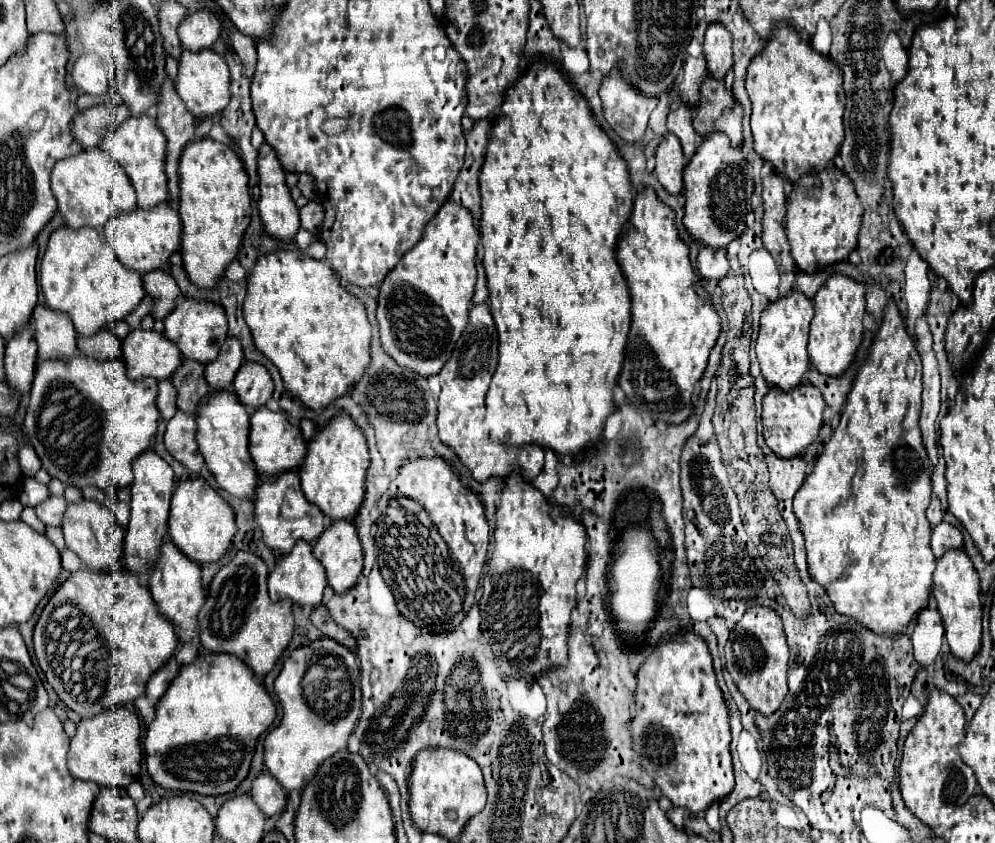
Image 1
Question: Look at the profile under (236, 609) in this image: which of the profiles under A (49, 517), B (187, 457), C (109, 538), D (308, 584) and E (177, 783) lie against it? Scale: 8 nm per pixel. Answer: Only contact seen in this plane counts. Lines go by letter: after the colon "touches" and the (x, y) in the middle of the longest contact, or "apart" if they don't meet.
A: apart
B: apart
C: apart
D: touches (278, 600)
E: touches (237, 658)

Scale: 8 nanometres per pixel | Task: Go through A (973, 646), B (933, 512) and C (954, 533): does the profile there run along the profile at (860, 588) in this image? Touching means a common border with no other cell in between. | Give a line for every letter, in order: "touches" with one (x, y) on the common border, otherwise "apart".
A: touches (931, 576)
B: touches (925, 513)
C: touches (930, 546)

